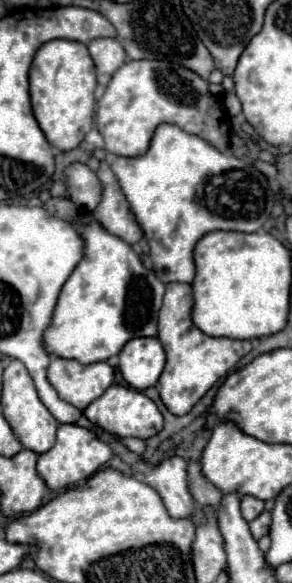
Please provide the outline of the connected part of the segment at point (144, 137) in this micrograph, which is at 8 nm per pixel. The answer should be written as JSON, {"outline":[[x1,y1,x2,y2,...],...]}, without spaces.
{"outline":[[130,60,112,76,104,96,98,100,96,128,104,136,104,148,116,156,140,156,148,152,154,130,164,124,180,124,188,134,202,136,220,152,230,144,228,114,218,98,210,94,208,82,196,72,166,60]]}

